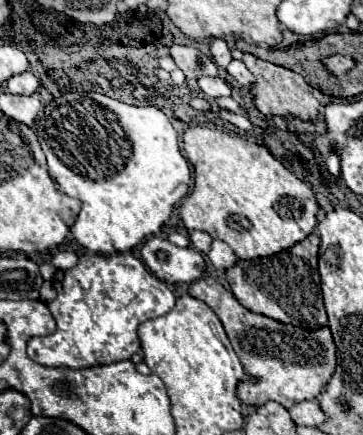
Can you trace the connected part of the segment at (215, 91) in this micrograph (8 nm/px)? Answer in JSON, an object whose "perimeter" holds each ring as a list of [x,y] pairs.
{"perimeter":[[[201,77],[199,87],[209,97],[229,97],[231,95],[231,87],[219,77]]]}

